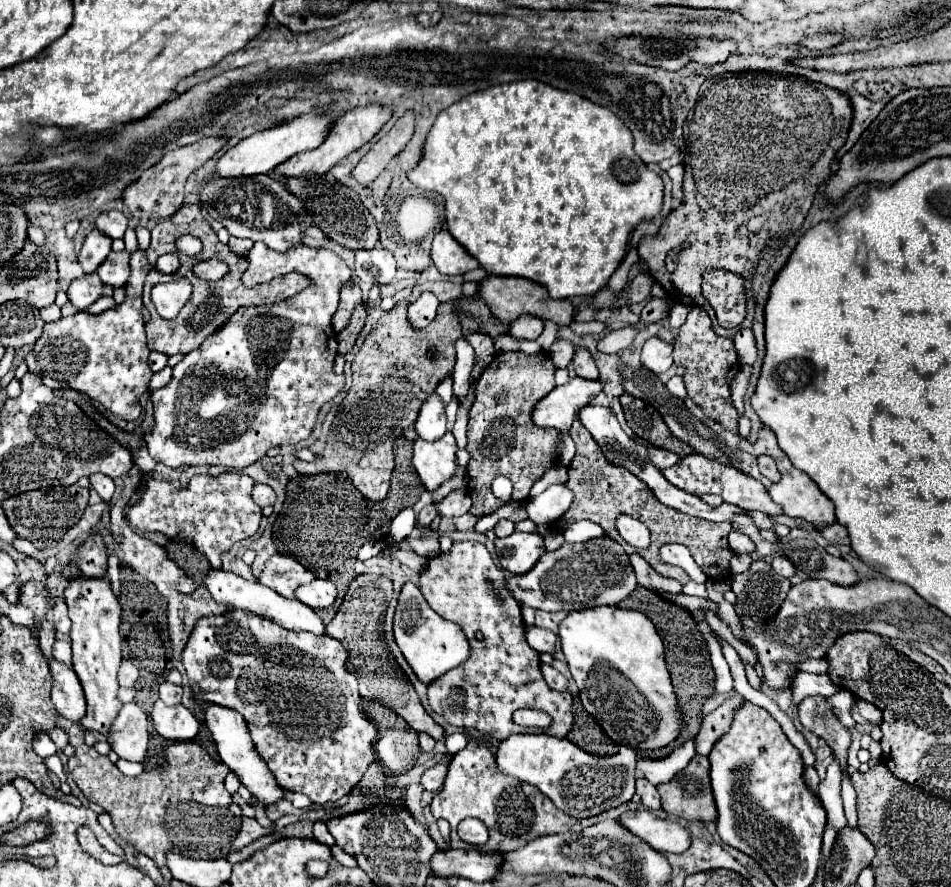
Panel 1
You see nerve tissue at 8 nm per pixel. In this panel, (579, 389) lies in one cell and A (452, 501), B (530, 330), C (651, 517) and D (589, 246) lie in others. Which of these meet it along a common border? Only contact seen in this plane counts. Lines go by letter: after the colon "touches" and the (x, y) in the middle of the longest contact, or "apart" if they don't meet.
A: apart
B: apart
C: touches (571, 425)
D: apart

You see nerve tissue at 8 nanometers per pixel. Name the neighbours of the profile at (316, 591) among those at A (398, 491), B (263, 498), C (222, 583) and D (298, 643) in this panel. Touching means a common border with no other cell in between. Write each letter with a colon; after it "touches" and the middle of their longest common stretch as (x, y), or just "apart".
A: touches (327, 579)
B: apart
C: touches (305, 604)
D: apart

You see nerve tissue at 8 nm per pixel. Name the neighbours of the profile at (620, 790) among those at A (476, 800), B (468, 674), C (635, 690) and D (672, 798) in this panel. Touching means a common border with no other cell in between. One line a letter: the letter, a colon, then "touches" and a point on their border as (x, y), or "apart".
A: touches (535, 787)
B: touches (534, 733)
C: touches (628, 746)
D: apart

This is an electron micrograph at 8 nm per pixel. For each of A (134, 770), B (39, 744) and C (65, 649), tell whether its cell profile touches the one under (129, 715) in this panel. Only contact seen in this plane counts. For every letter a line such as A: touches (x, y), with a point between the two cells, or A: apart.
A: touches (132, 761)
B: apart
C: apart

